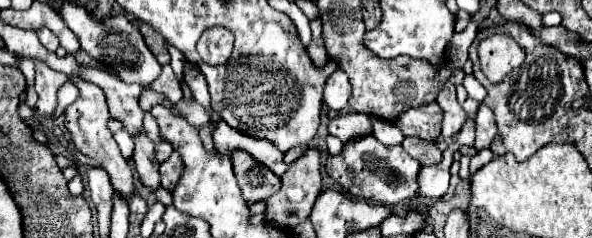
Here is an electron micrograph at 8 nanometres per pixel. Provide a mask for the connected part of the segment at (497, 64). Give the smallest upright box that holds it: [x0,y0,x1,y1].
[477,33,524,83]

